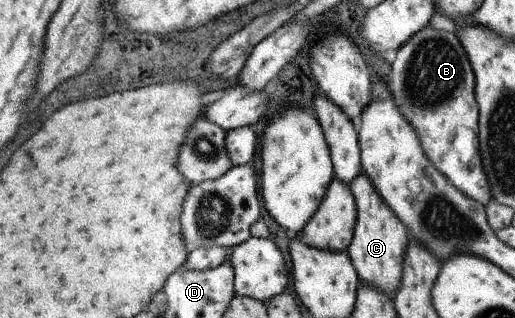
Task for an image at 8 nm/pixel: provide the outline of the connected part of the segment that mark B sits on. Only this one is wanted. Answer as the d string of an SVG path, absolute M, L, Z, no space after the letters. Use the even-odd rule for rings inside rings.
M432 26L412 35L390 58L392 78L390 93L400 105L400 111L412 123L429 160L464 195L486 205L493 200L491 183L483 167L482 152L478 149L478 106L475 99L475 71L463 43L450 31L436 30Z

